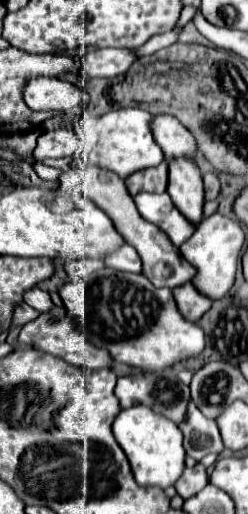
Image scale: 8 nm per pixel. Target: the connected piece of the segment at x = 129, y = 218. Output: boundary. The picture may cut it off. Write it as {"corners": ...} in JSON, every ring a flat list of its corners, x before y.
{"corners":[[81,164,81,166,71,166,69,170,61,172,59,176,59,190,61,192,73,192,77,190,79,194,83,194,85,198,93,200,103,212,109,214,109,218,115,222,115,228,119,230,119,234,123,234,125,242,131,244,141,260,143,260,143,274,151,280,151,284,155,288,177,288,183,282,189,282,195,276,195,268,181,256,179,248,175,244,171,244,171,240,167,238,167,234,163,234,163,230,159,230,155,224,147,222,145,218,141,218,141,214,135,208,135,202,125,186,125,182,111,170,99,168,95,164]]}

